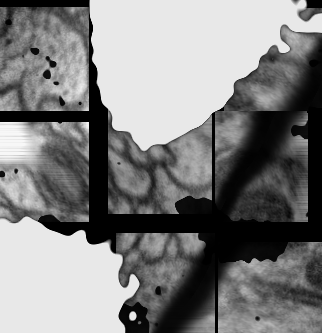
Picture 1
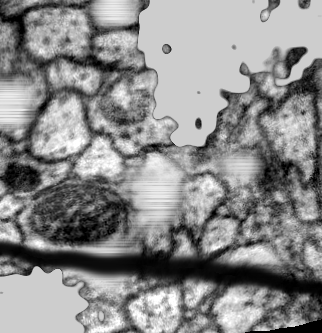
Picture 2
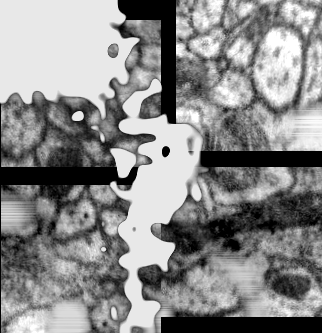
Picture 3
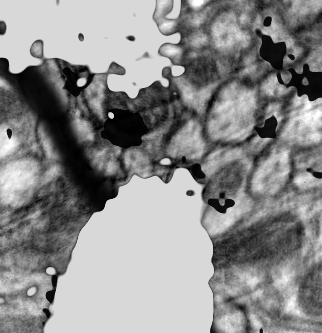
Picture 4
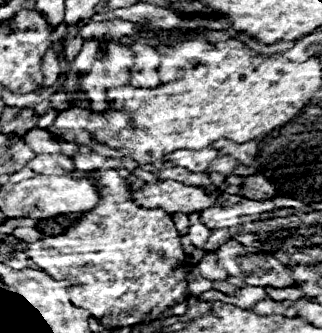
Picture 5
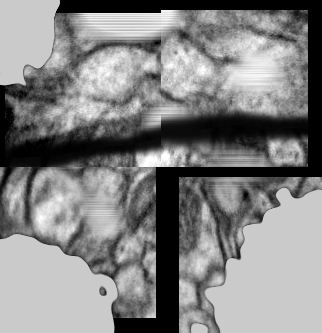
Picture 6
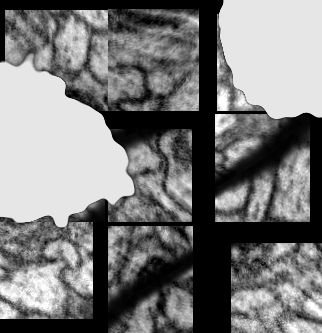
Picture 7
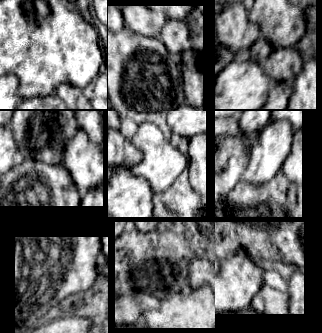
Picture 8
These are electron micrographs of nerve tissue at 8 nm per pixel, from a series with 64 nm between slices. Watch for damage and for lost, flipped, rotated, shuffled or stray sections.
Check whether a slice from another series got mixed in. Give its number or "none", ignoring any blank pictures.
5

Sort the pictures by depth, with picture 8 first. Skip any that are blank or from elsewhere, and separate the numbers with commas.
8, 2, 7, 4, 1, 6, 3

